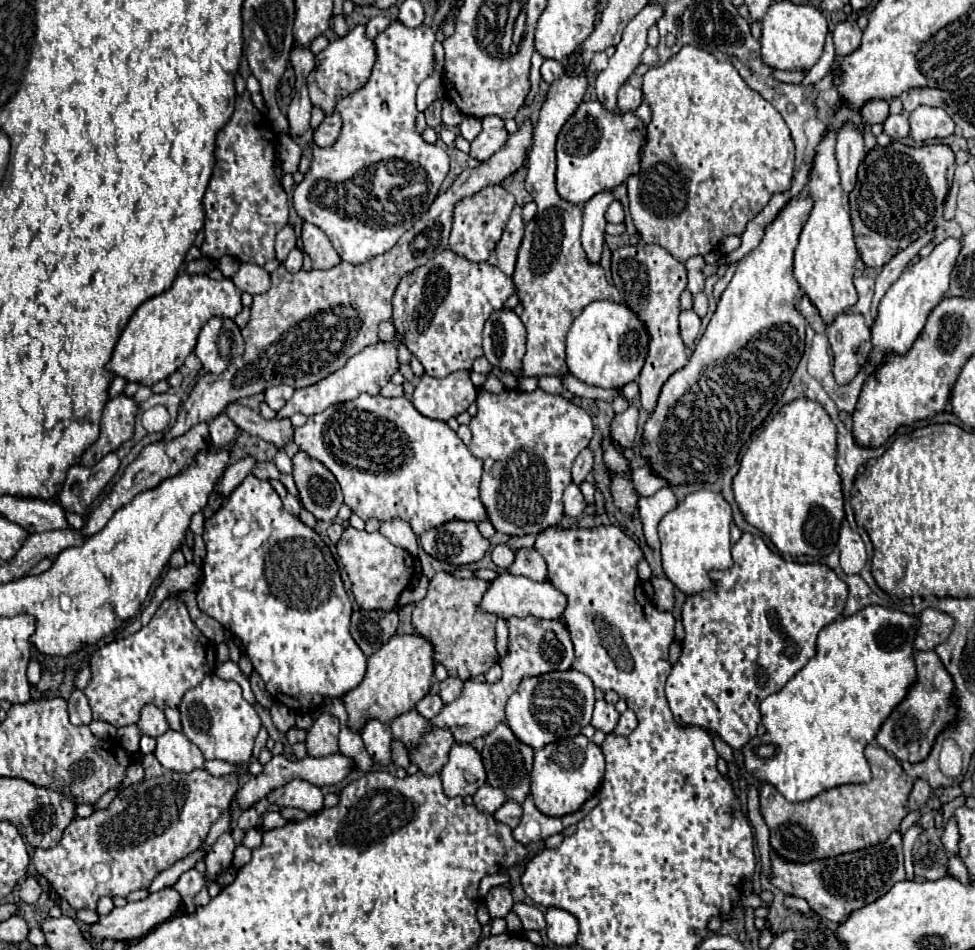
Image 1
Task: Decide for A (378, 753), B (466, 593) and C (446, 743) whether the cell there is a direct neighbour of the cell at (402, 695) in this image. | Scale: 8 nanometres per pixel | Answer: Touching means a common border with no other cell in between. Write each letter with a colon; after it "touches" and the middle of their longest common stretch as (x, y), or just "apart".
A: touches (374, 719)
B: touches (430, 642)
C: touches (401, 714)

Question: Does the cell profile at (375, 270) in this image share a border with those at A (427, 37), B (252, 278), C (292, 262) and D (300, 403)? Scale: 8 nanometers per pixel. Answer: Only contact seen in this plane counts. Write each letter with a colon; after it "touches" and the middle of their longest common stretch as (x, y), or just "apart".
A: touches (397, 240)
B: touches (269, 286)
C: touches (290, 271)
D: touches (339, 368)

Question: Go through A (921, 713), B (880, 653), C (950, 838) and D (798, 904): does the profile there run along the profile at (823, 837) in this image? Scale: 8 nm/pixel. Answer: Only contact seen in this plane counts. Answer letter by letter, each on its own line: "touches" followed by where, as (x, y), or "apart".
A: touches (887, 750)
B: touches (830, 787)
C: apart
D: apart

